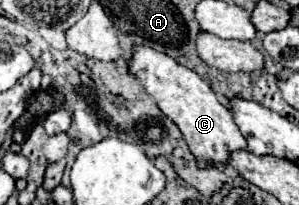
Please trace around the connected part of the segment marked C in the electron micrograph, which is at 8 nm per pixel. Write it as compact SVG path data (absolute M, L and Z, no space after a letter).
M133 44L129 54L129 72L143 84L147 94L155 98L161 112L179 126L199 166L225 164L231 150L245 148L243 134L239 132L239 126L235 126L231 110L217 100L211 86L197 72L181 66L163 52L137 44Z

